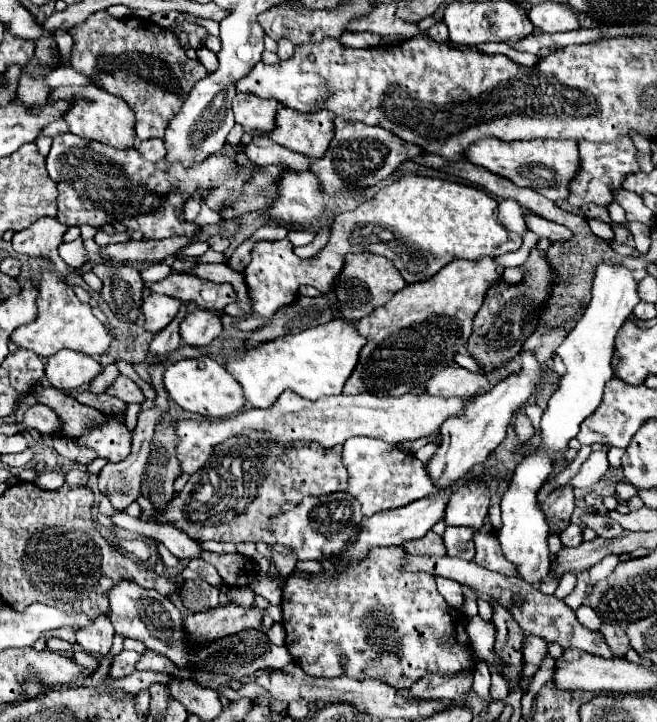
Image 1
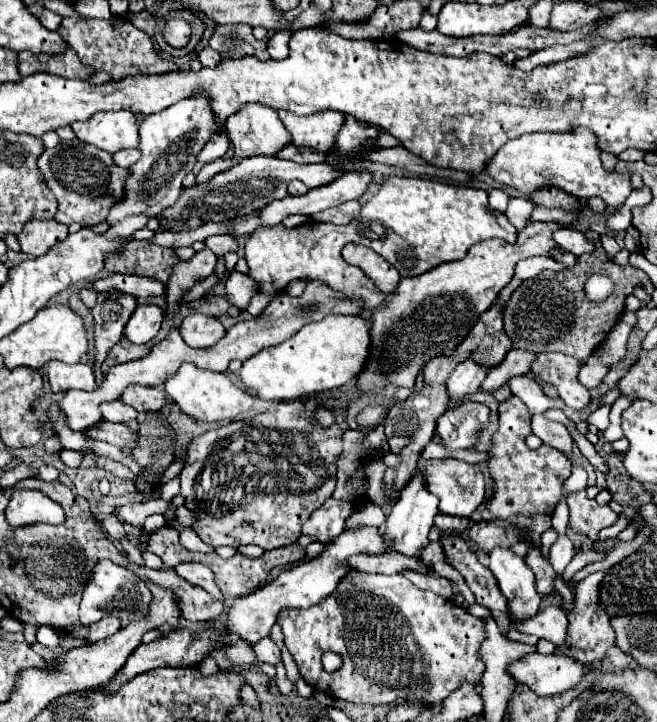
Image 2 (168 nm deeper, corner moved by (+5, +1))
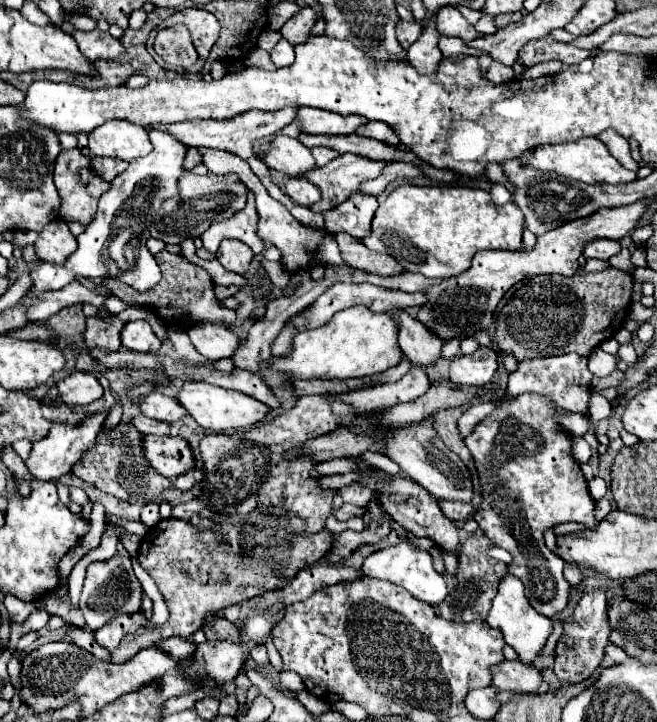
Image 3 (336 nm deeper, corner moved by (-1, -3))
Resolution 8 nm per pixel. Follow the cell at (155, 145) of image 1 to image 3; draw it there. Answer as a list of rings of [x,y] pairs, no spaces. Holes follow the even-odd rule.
[[[94,156],[88,166],[92,166],[94,174],[100,174],[100,178],[104,178],[106,182],[110,182],[120,172],[124,172],[128,168],[128,162],[122,162],[118,158],[98,158],[98,156]]]

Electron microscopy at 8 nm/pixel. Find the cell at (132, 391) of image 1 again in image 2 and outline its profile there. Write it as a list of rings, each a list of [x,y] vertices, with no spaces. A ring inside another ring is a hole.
[[[128,386],[122,392],[120,400],[138,412],[140,410],[160,410],[166,402],[166,394],[156,388],[148,388],[148,386]]]

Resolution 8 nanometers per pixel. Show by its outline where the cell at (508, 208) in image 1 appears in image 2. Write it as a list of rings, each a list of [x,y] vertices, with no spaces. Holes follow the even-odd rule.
[[[492,190],[490,192],[490,206],[498,212],[506,212],[506,206],[508,206],[508,194],[502,192],[502,190]]]

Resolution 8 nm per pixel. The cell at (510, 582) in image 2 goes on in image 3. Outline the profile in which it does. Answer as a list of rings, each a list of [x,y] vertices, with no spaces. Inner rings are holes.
[[[506,574],[502,578],[502,582],[498,586],[498,594],[492,600],[492,608],[488,612],[486,622],[492,628],[496,628],[496,630],[502,632],[504,642],[516,650],[518,660],[524,662],[524,664],[534,664],[534,660],[540,656],[540,652],[542,652],[542,648],[544,648],[550,632],[552,632],[552,620],[548,620],[546,616],[538,614],[530,606],[528,598],[524,594],[524,584],[518,578],[510,576],[510,574]]]

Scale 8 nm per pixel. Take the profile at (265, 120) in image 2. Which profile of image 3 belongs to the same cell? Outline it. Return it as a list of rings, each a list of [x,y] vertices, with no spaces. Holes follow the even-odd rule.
[[[278,134],[272,140],[268,154],[260,154],[260,156],[268,168],[288,176],[302,176],[308,170],[316,168],[310,148],[300,144],[296,138],[288,138],[282,134]]]

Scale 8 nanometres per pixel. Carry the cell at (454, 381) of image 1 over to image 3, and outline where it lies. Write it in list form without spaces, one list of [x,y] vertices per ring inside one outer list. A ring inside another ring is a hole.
[[[480,346],[468,356],[456,356],[450,362],[448,378],[456,384],[486,386],[498,372],[498,356],[492,348]]]

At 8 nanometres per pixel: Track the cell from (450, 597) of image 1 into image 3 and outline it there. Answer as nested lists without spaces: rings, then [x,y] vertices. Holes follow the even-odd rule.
[[[398,542],[396,546],[392,548],[384,548],[380,552],[374,552],[370,554],[364,564],[362,564],[362,570],[364,570],[364,576],[368,578],[378,578],[378,580],[386,580],[386,582],[392,582],[396,586],[402,586],[404,590],[408,590],[414,598],[420,598],[422,602],[428,602],[432,606],[440,604],[448,590],[446,590],[446,582],[444,582],[444,576],[438,574],[434,568],[432,568],[432,558],[428,552],[424,550],[418,550],[418,548],[412,548],[408,542]]]

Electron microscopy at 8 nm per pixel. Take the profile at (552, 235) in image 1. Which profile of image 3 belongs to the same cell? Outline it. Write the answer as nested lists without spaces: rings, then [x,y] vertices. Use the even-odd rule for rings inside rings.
[[[592,240],[584,248],[586,258],[600,258],[600,260],[610,260],[618,252],[620,252],[618,240]]]

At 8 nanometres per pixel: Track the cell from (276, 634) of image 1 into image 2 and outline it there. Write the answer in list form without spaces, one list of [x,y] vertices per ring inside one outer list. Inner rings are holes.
[[[360,526],[354,530],[344,530],[338,538],[334,538],[334,542],[328,542],[324,552],[318,554],[312,560],[300,562],[294,568],[282,570],[278,578],[274,578],[270,584],[266,584],[264,588],[256,590],[254,594],[248,594],[244,598],[238,598],[232,606],[230,606],[230,614],[228,614],[228,630],[230,634],[240,636],[242,640],[256,644],[258,640],[262,640],[264,636],[270,634],[270,628],[276,622],[276,616],[282,608],[302,608],[302,606],[314,606],[320,600],[324,600],[326,596],[330,596],[338,582],[352,570],[348,564],[350,556],[356,554],[370,554],[370,556],[378,556],[388,552],[390,546],[384,540],[384,534],[380,532],[380,528],[376,526]]]

